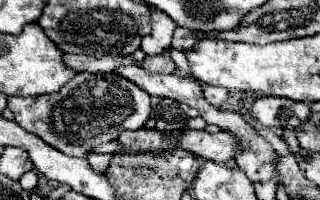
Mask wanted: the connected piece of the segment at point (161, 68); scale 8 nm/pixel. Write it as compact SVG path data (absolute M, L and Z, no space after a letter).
M163 52L163 54L159 54L159 56L147 56L147 58L141 62L141 66L143 66L145 70L149 70L149 72L169 72L169 74L171 74L171 72L175 70L175 64L173 64L169 52Z

